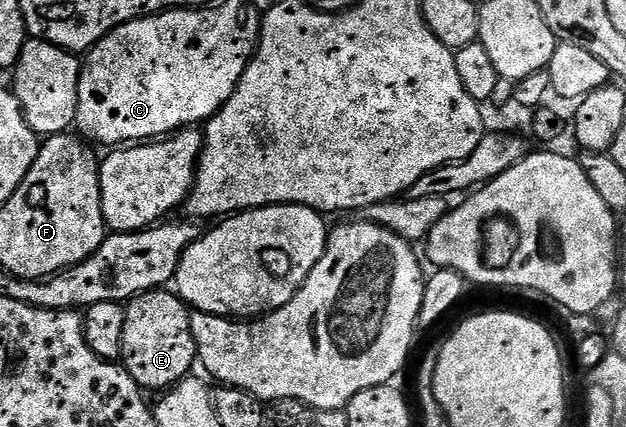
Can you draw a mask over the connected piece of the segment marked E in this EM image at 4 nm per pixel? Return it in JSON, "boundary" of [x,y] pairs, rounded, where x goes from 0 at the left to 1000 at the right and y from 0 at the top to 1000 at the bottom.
{"boundary":[[[267,674],[224,686],[203,707],[190,843],[195,862],[224,899],[225,913],[267,916],[308,871],[307,852],[312,857],[316,838],[300,763],[302,740],[302,717]]]}

